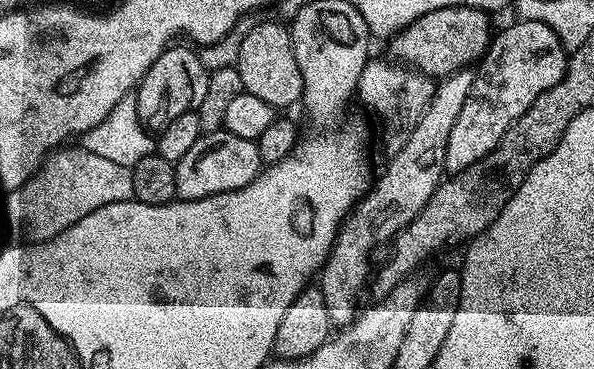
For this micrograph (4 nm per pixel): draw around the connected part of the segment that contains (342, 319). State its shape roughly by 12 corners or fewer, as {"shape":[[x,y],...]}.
{"shape":[[472,67],[437,84],[411,138],[341,225],[319,273],[330,325],[371,280],[377,228],[404,228],[446,179]]}

